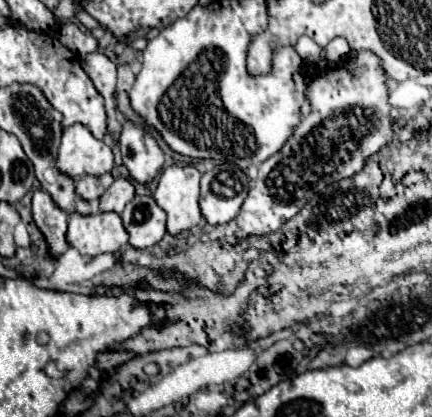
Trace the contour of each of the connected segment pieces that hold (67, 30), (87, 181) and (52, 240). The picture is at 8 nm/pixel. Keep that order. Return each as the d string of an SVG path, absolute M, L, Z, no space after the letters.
M63 22L59 26L59 40L63 42L63 46L67 46L71 52L75 52L81 58L99 50L99 42L93 36L89 36L85 30L81 30L77 22Z
M105 174L105 176L99 176L99 178L81 176L79 180L75 180L75 190L83 200L93 202L93 200L99 200L103 196L103 192L109 188L111 182L113 182L111 174Z
M33 192L33 220L47 240L47 252L51 258L59 258L69 246L65 242L67 212L55 208L47 192Z

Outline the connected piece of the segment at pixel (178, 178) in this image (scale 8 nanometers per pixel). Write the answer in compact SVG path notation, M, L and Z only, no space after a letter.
M169 166L161 172L153 194L159 208L167 214L167 232L177 236L189 232L201 222L199 210L199 178L195 166Z

